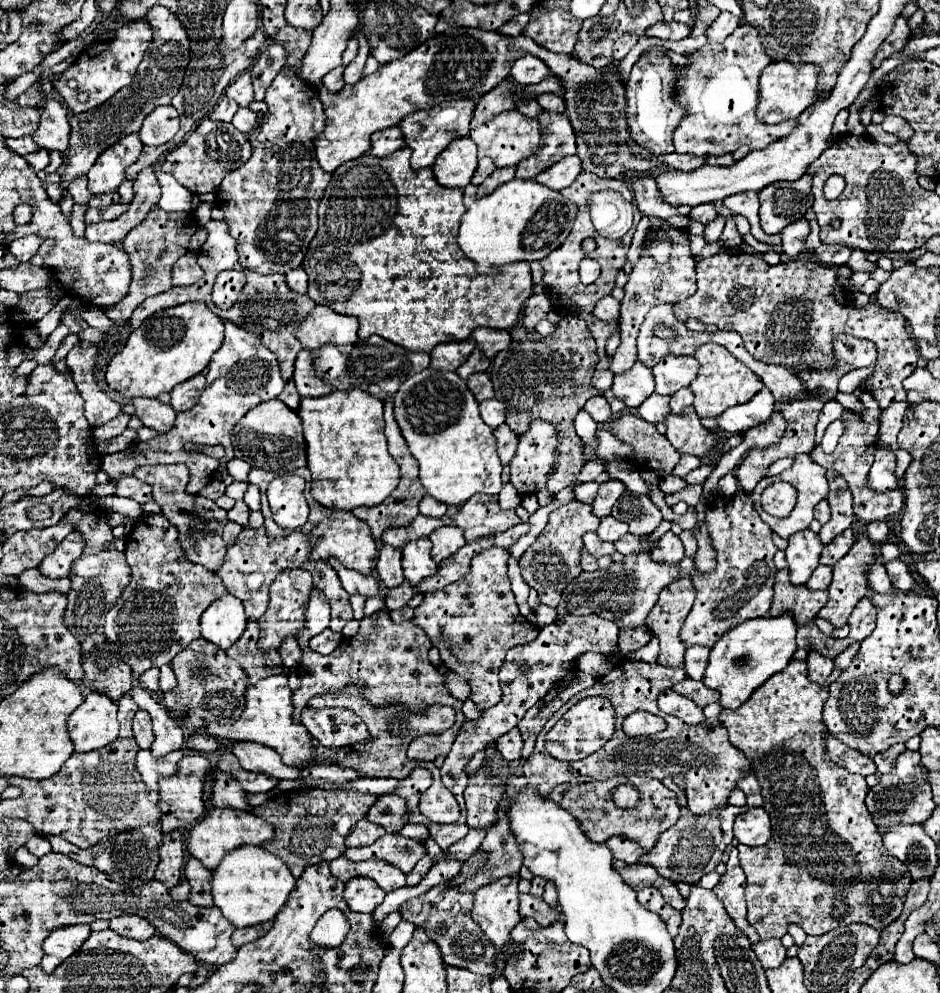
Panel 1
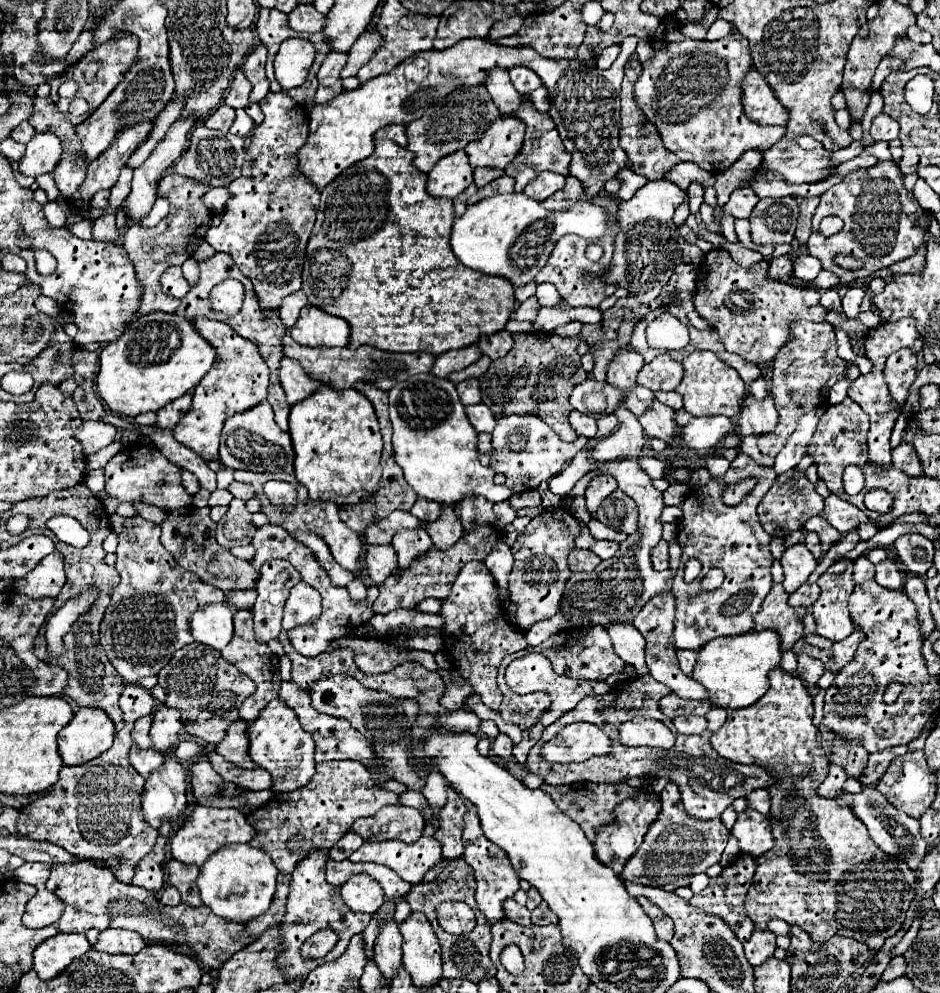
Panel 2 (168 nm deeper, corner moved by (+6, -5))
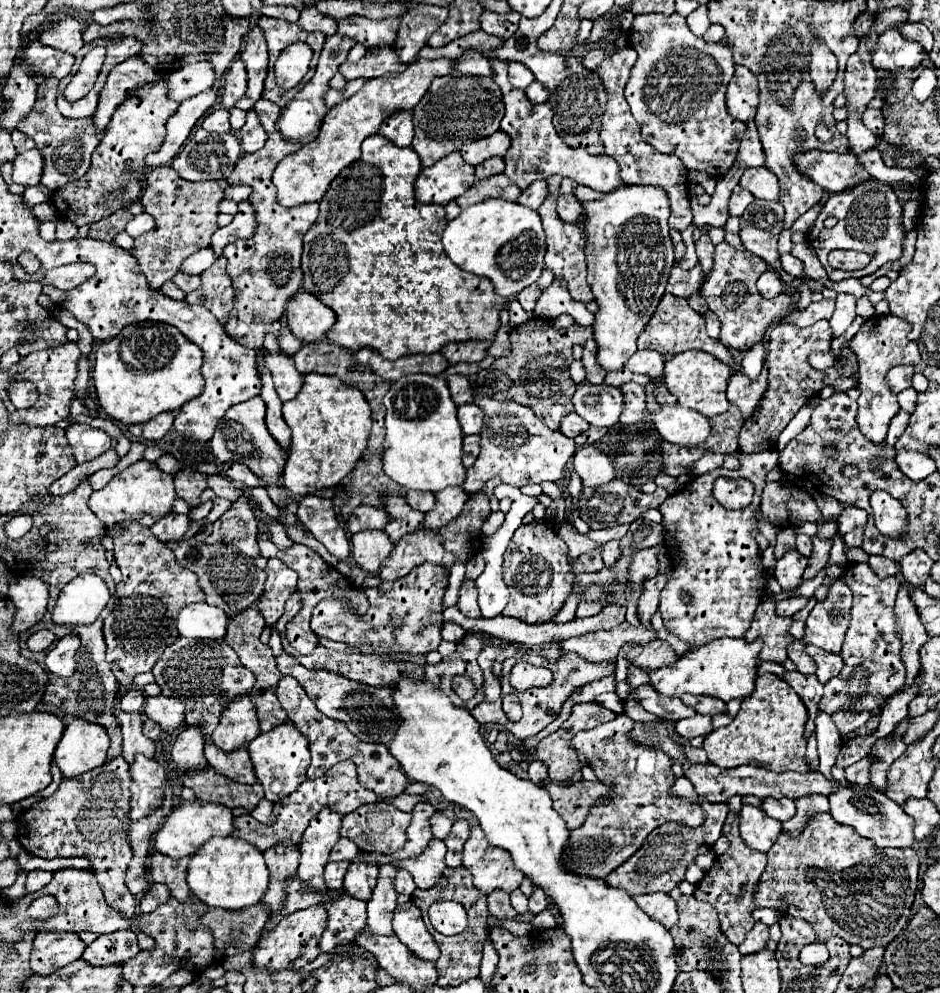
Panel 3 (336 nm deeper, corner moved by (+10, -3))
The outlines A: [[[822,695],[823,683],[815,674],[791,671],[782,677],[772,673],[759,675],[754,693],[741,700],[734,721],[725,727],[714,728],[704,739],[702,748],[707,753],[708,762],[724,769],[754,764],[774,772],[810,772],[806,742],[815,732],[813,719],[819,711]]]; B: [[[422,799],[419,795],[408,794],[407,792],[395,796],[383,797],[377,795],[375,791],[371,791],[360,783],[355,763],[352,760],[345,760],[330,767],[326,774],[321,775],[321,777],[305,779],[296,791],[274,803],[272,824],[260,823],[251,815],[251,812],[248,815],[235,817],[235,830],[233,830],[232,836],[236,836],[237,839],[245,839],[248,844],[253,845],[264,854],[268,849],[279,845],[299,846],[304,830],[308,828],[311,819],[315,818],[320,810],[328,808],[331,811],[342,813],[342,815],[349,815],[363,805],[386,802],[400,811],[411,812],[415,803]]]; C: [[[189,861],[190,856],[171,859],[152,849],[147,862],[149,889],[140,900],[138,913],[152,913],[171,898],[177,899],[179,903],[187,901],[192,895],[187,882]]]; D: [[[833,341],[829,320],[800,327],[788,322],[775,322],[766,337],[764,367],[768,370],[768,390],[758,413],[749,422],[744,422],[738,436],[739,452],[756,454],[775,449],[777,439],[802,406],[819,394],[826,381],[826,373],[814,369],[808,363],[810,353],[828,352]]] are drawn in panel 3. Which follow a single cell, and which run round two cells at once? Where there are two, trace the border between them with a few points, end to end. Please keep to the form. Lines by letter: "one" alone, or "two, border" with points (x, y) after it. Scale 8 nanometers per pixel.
A: two, border (782, 676), (797, 693), (807, 710), (808, 717), (804, 727), (804, 737), (806, 740)
B: one
C: two, border (150, 882), (161, 882), (169, 890), (172, 897)
D: one

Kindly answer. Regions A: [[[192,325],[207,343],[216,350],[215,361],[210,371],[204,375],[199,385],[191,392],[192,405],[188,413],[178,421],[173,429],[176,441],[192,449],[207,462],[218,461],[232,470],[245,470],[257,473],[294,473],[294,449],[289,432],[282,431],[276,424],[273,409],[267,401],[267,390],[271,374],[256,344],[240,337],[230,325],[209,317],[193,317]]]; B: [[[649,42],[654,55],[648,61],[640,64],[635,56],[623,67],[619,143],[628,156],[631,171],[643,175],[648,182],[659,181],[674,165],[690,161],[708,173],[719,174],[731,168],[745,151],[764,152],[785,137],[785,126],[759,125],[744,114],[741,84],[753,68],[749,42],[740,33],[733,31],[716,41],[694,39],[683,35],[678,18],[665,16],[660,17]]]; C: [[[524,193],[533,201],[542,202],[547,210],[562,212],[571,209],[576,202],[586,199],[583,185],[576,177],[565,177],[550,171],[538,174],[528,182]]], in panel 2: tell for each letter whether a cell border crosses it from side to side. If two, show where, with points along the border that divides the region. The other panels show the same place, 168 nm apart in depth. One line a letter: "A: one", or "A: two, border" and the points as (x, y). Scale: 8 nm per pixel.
A: two, border (266, 400), (262, 400), (242, 412), (233, 414), (223, 423), (218, 443), (219, 459)
B: two, border (642, 64), (641, 71), (633, 85), (634, 102), (655, 127), (661, 143), (681, 160)
C: two, border (565, 178), (563, 187), (556, 190), (542, 202)

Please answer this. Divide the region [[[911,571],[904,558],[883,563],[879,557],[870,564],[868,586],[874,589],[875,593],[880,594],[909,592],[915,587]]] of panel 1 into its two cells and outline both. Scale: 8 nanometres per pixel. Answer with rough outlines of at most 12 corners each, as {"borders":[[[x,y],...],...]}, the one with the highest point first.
{"borders":[[[880,557],[870,564],[868,586],[875,593],[897,593]],[[904,558],[885,563],[887,575],[897,591],[915,587]]]}

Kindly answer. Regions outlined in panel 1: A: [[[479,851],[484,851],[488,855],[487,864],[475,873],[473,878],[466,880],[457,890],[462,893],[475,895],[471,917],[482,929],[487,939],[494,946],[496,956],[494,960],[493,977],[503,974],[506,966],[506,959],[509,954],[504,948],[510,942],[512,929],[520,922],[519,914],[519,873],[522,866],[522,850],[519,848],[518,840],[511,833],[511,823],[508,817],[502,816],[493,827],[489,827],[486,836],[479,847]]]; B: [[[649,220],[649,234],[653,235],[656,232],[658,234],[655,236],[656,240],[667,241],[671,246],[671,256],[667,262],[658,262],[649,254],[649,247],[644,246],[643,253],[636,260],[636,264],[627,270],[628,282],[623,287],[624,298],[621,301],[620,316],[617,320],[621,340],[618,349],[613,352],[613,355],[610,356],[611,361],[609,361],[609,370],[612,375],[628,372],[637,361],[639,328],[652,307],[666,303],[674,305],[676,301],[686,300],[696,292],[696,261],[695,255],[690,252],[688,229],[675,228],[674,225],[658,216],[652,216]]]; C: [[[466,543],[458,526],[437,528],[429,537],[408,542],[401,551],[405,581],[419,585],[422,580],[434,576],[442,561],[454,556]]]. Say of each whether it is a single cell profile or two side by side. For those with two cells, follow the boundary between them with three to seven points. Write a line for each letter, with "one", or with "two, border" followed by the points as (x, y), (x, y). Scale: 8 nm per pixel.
A: two, border (518, 876), (501, 877), (490, 883), (485, 883), (475, 894)
B: one
C: two, border (429, 537), (431, 557), (439, 564)

